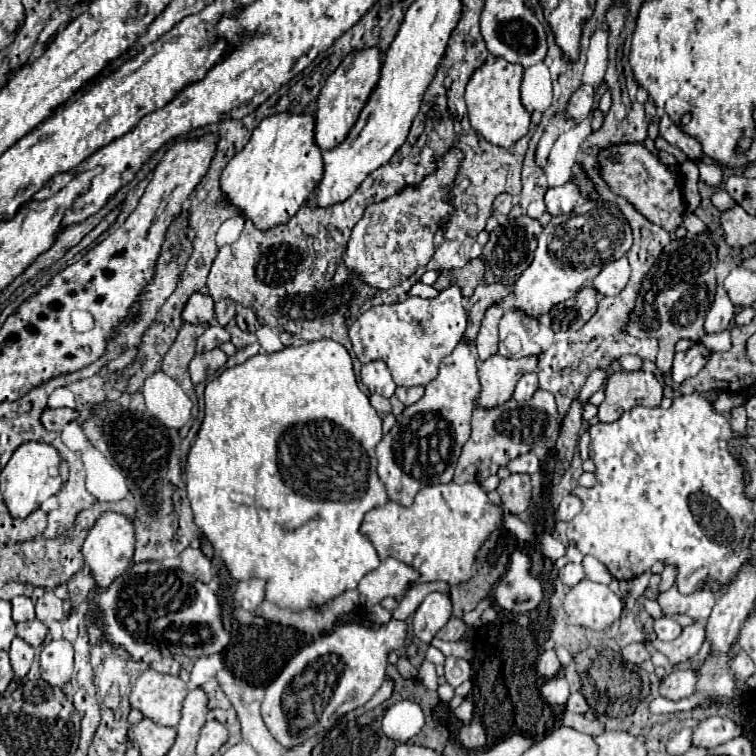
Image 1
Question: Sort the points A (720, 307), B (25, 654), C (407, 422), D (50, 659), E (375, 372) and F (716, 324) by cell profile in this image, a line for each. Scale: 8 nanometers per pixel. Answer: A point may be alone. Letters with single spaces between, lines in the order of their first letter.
A F
B
C
D
E

